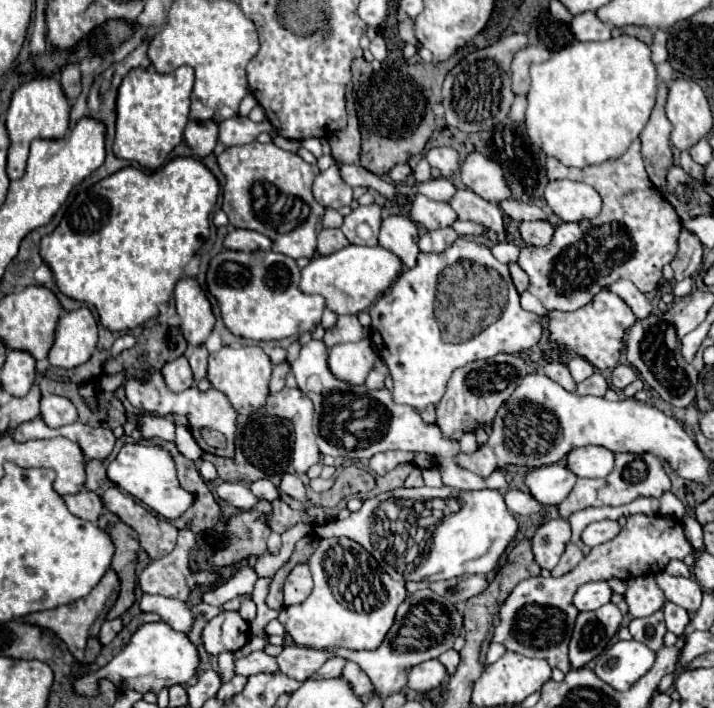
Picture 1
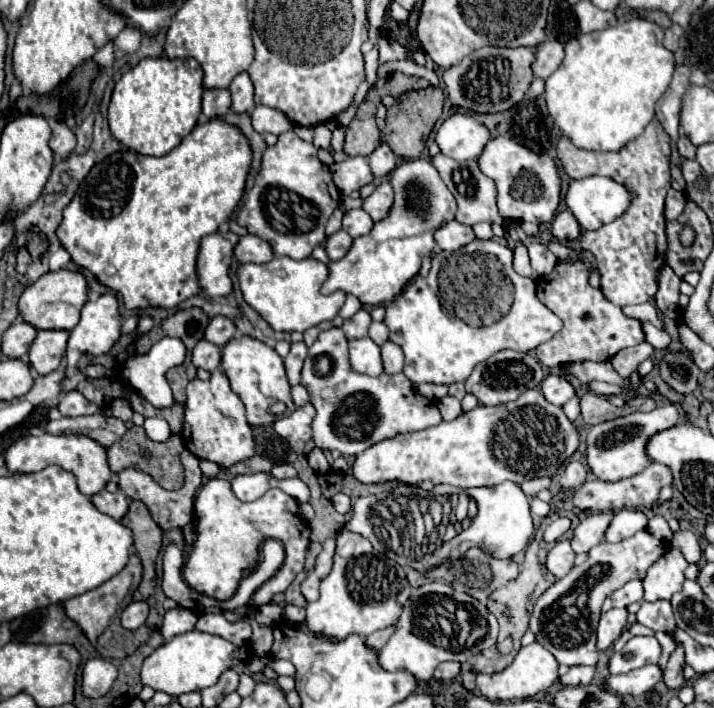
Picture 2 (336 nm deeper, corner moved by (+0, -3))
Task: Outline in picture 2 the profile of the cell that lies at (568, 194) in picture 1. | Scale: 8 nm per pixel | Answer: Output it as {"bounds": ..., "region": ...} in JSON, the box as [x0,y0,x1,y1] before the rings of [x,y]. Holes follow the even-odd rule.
{"bounds":[566,176,630,230],"region":[[[608,176],[572,180],[566,192],[566,206],[584,230],[598,230],[616,220],[628,210],[630,200],[630,190]]]}

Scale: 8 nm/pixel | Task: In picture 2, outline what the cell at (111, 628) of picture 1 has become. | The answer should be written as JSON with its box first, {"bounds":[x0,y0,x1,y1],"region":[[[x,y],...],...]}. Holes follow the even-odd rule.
{"bounds":[122,602,148,630],"region":[[[132,602],[122,612],[122,626],[128,630],[136,630],[148,618],[148,602]]]}

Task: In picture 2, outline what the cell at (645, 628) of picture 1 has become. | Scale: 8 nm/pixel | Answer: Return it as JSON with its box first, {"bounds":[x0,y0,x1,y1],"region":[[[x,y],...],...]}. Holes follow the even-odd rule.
{"bounds":[636,600,676,634],"region":[[[656,600],[656,602],[642,602],[640,612],[636,614],[642,626],[652,628],[654,632],[670,634],[676,628],[674,612],[670,600]]]}

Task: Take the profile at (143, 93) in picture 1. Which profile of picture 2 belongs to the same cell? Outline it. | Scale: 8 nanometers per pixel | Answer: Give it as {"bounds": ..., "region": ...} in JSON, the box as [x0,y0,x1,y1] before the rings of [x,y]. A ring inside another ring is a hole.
{"bounds":[108,58,202,156],"region":[[[144,58],[114,86],[108,124],[116,140],[144,156],[166,156],[198,122],[202,112],[202,68],[194,58]]]}

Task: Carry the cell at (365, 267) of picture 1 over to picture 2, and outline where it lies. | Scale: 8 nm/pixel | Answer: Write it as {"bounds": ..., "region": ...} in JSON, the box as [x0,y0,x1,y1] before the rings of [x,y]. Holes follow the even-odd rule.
{"bounds":[322,158,456,306],"region":[[[424,158],[404,160],[392,172],[390,184],[394,188],[394,204],[388,216],[376,222],[368,236],[356,238],[352,248],[342,260],[328,264],[330,276],[322,286],[324,294],[342,290],[346,294],[358,296],[358,300],[364,306],[390,304],[402,292],[408,280],[412,280],[418,274],[422,258],[434,256],[434,252],[438,250],[434,232],[442,228],[446,222],[454,220],[454,208],[456,208],[454,196],[448,190],[448,186],[442,182],[438,170],[432,166],[430,160]]]}

